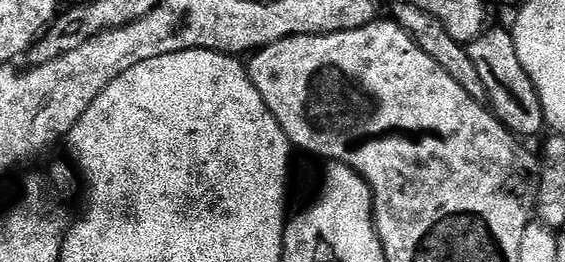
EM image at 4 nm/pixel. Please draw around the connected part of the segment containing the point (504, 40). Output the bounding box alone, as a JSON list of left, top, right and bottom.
[466,28,545,139]

